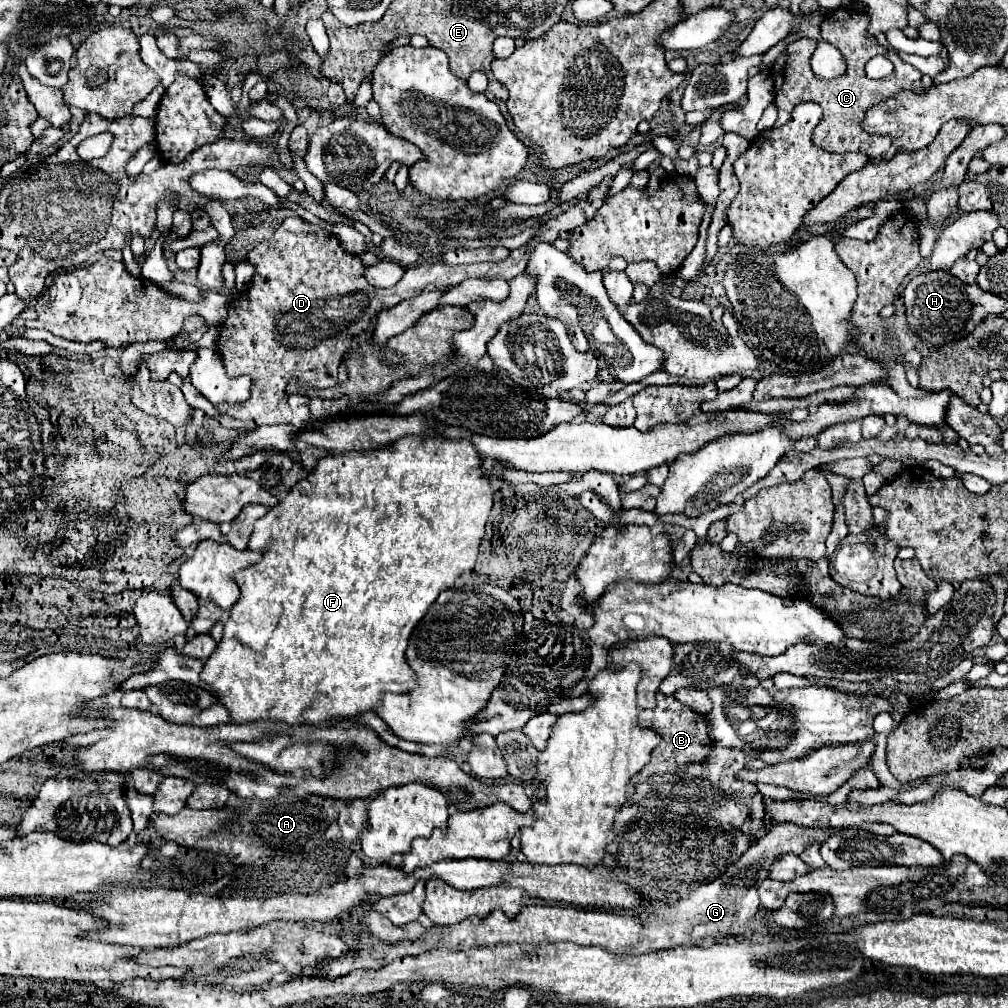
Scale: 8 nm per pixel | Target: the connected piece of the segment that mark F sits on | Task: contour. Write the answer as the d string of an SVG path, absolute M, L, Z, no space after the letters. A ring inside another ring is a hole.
M421 434L421 436L405 436L387 448L373 450L367 454L345 452L321 458L305 480L297 482L297 486L293 486L293 490L289 490L289 494L277 506L269 508L269 512L255 522L249 546L257 546L257 550L263 552L263 558L257 564L237 572L235 580L241 588L241 598L229 610L223 638L203 666L201 678L203 682L213 686L215 698L223 702L223 706L229 710L231 722L245 724L257 720L273 720L285 722L289 726L293 724L321 726L343 718L351 720L363 712L377 710L377 706L381 706L381 698L387 692L409 694L409 690L417 686L417 674L409 670L405 658L413 626L417 626L417 622L425 616L429 606L437 600L439 592L451 588L453 582L465 570L473 570L477 560L477 548L481 544L491 506L493 506L493 490L491 484L483 478L481 458L469 440L445 440L439 436Z

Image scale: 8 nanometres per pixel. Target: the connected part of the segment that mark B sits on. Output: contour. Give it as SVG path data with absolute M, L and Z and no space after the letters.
M657 694L657 708L655 710L643 710L641 712L641 726L643 728L653 728L661 734L661 742L653 750L651 760L644 768L631 779L633 786L647 780L654 774L675 774L679 772L679 766L683 764L693 764L693 762L703 762L713 748L713 742L707 734L707 722L701 714L693 712L689 706L681 704L673 696Z

